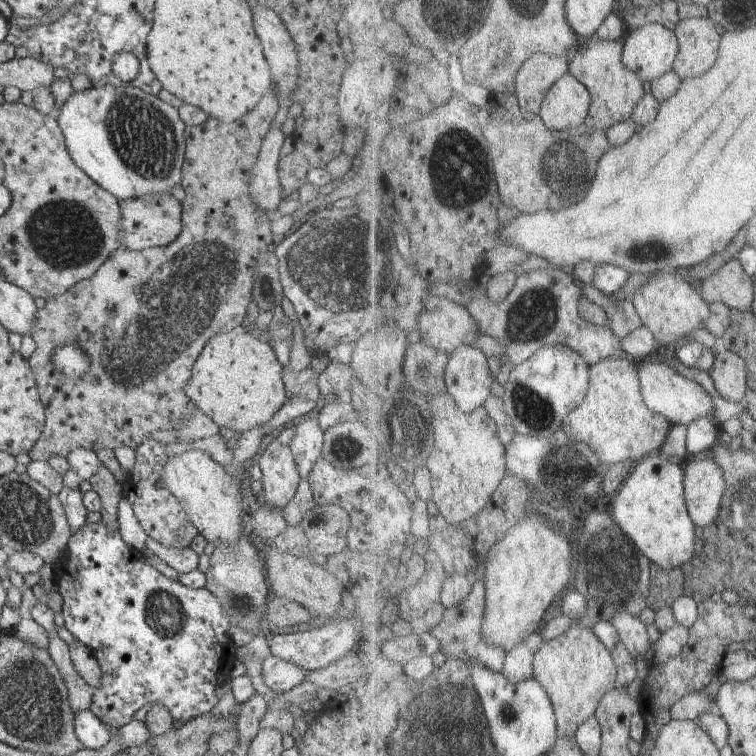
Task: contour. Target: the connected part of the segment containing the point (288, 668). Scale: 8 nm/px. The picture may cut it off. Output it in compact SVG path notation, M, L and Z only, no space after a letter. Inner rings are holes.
M270 655L263 662L263 681L275 691L287 691L302 682L307 672L286 659Z

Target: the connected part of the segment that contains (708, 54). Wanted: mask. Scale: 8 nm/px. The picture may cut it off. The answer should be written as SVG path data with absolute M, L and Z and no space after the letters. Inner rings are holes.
M711 17L683 19L677 26L681 54L675 71L686 80L708 74L720 60L723 35Z

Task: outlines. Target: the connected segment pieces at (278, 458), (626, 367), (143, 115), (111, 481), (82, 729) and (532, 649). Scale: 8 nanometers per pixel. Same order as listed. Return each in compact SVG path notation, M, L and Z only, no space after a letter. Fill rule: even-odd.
M267 439L263 451L259 459L263 484L261 502L284 508L296 494L300 480L291 446L282 445L278 439Z
M628 355L608 359L593 365L591 373L590 394L581 407L568 415L563 429L574 440L587 442L609 466L630 459L646 459L650 452L662 449L674 423L646 402L637 360Z
M130 84L122 85L92 85L82 91L73 91L73 93L62 104L60 112L55 116L58 126L65 138L66 150L72 157L72 160L88 175L94 182L97 182L104 190L107 190L115 196L119 202L129 199L130 197L139 197L151 195L154 193L170 193L172 188L177 184L181 184L181 170L184 162L185 152L185 128L184 121L180 118L179 110L172 107L168 103L161 101L158 95L145 93L142 89Z
M103 464L98 472L89 478L91 488L101 498L101 521L111 530L118 530L117 506L122 498L124 484L120 484Z
M80 709L73 715L77 737L88 749L102 750L112 738L105 724L92 712L92 709Z
M540 630L518 648L509 652L505 673L511 681L521 683L536 676L535 658L546 641Z

